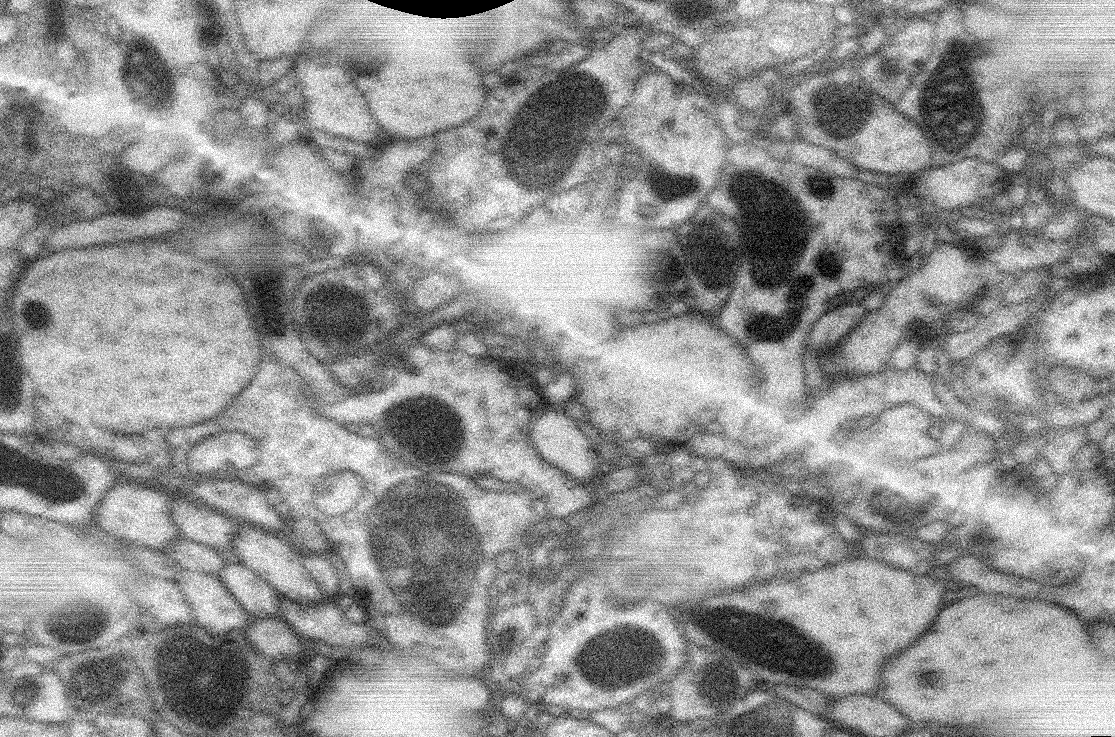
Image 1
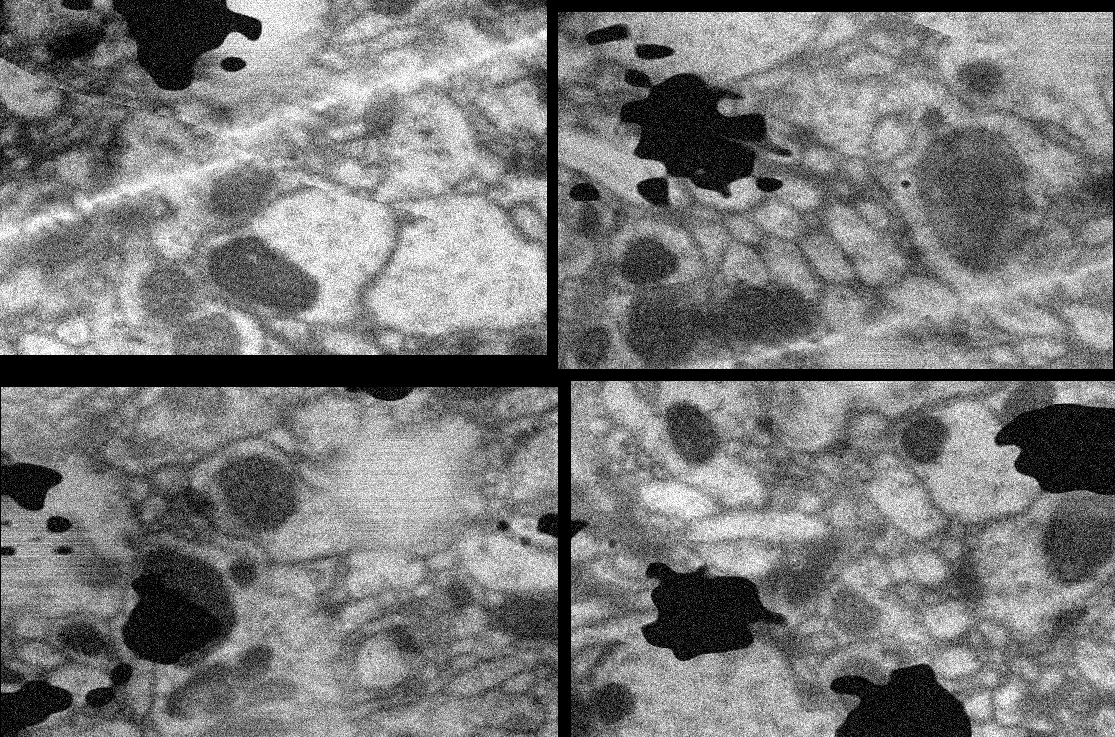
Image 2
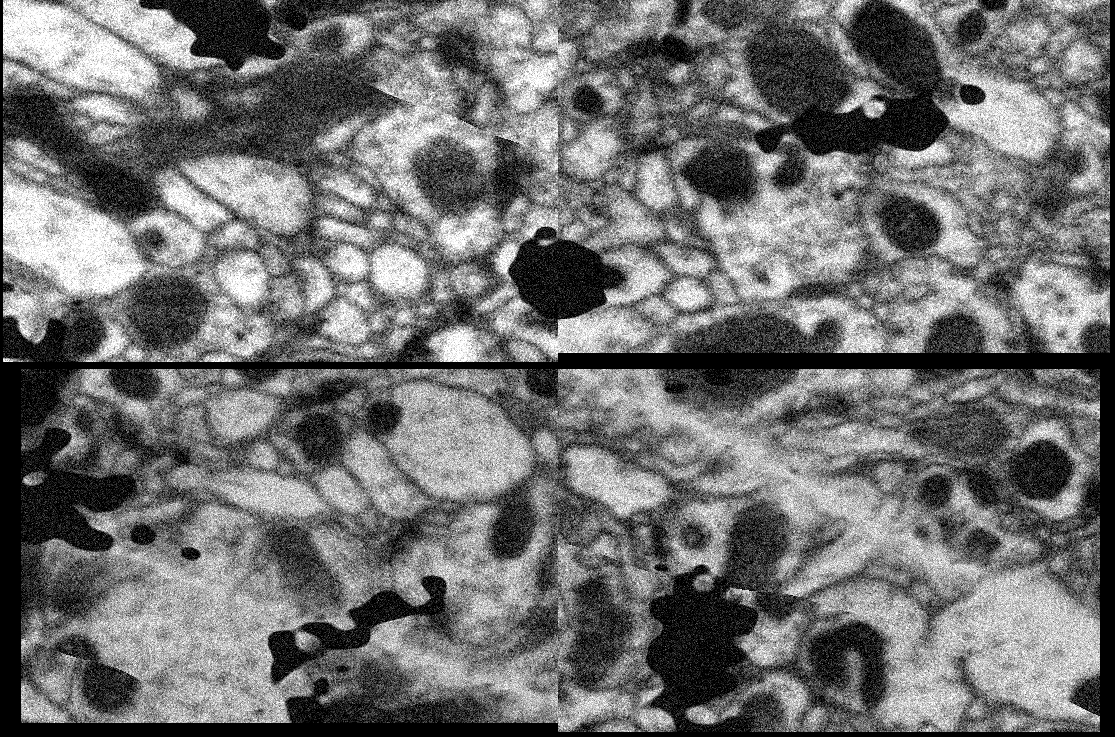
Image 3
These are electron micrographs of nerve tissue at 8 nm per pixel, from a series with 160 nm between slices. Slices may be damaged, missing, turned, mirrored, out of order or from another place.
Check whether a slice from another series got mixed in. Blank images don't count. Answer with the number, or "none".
none

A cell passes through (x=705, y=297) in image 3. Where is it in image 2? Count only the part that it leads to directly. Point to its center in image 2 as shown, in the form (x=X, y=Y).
(x=82, y=686)

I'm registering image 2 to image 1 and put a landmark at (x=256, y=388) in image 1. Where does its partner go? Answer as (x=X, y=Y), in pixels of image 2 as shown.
(x=807, y=38)

